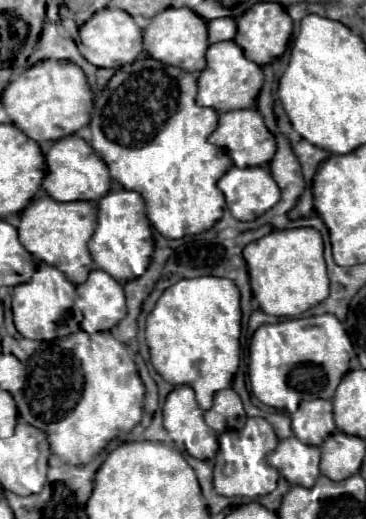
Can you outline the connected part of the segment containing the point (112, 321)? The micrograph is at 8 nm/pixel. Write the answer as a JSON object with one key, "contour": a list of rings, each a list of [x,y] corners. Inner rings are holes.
{"contour":[[[93,270],[87,282],[77,286],[75,306],[81,308],[81,328],[89,334],[111,330],[127,312],[123,286],[103,270]]]}

